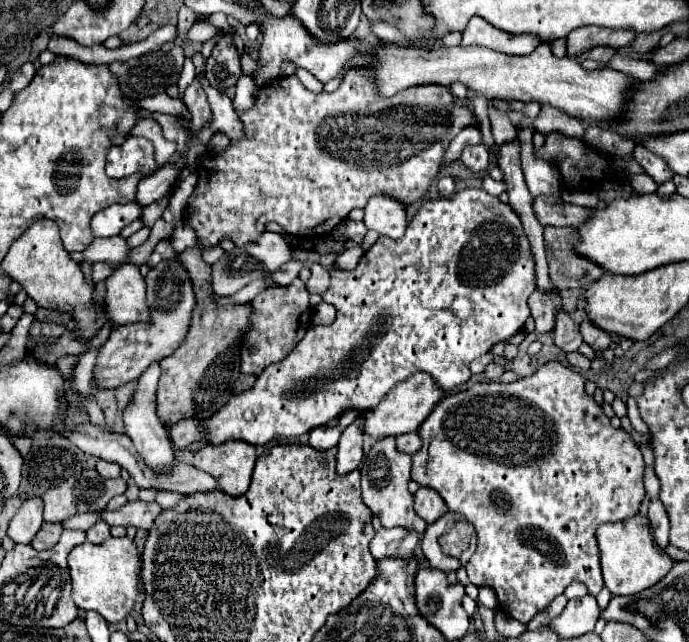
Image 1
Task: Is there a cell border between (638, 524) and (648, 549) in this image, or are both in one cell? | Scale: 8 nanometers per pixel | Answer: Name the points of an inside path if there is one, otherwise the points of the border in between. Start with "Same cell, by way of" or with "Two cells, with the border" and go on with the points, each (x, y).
Same cell, by way of (635, 540)

